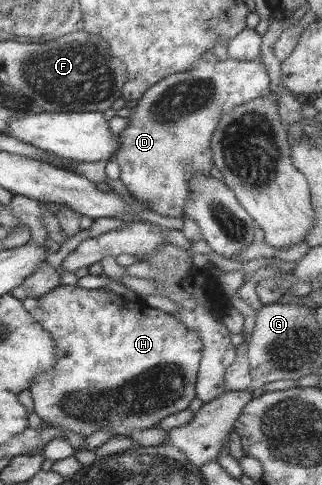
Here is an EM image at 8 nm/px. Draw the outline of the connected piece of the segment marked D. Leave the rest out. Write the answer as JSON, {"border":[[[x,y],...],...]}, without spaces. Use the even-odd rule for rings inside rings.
{"border":[[[206,51],[188,70],[167,75],[152,85],[145,91],[141,100],[138,100],[136,107],[124,112],[129,117],[130,124],[120,132],[120,148],[114,157],[121,166],[122,183],[131,195],[140,203],[144,203],[150,211],[164,217],[183,217],[184,205],[190,193],[190,177],[196,173],[208,175],[210,169],[215,166],[210,139],[218,125],[218,119],[240,105],[270,96],[270,82],[267,69],[261,60],[235,60],[229,57],[221,61],[213,51]]]}

